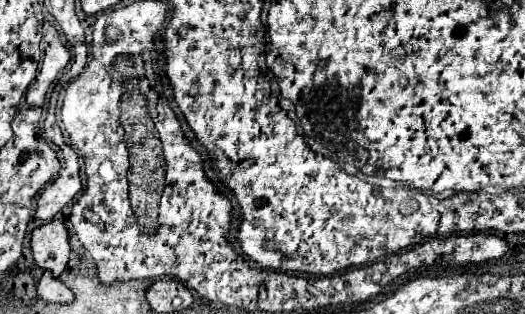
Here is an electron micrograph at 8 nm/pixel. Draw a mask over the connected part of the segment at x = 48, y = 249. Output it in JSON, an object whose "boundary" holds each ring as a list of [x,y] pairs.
{"boundary":[[[54,219],[42,227],[36,227],[32,231],[30,245],[34,263],[40,269],[50,271],[54,277],[58,277],[64,271],[68,263],[70,243],[68,243],[68,231],[62,221]]]}

